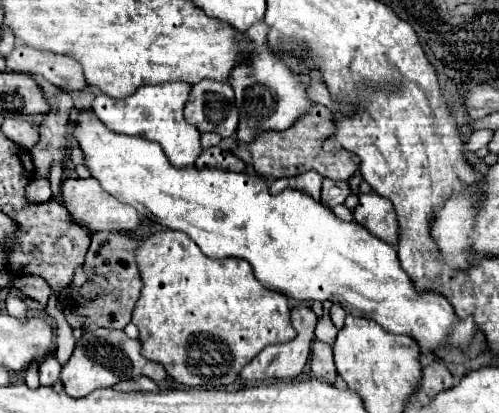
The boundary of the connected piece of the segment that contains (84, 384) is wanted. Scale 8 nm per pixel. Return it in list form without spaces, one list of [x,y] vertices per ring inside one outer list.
[[[96,329],[96,331],[84,331],[84,335],[76,341],[74,353],[68,359],[68,363],[62,367],[62,383],[70,397],[84,397],[92,393],[94,389],[114,387],[118,381],[132,379],[136,375],[146,375],[152,381],[160,383],[164,381],[166,369],[160,363],[148,361],[140,353],[140,341],[126,337],[124,331],[118,329]]]

